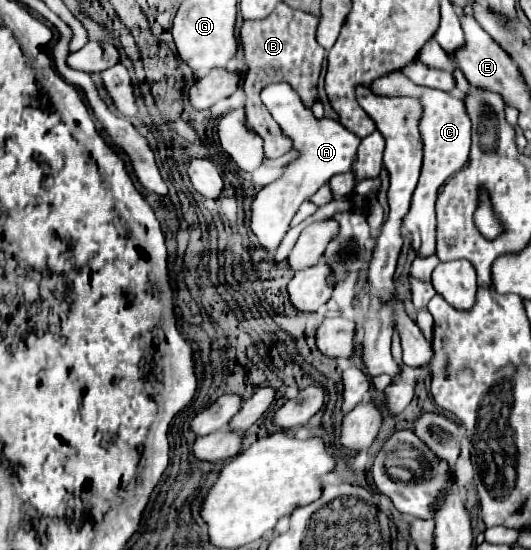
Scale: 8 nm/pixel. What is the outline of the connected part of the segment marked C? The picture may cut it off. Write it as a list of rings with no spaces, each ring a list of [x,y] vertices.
[[[393,72],[387,76],[381,76],[373,84],[373,92],[381,96],[419,96],[423,102],[423,118],[419,122],[421,138],[423,138],[423,168],[419,184],[413,192],[411,208],[403,218],[403,228],[411,232],[413,248],[419,256],[429,256],[435,252],[435,200],[439,194],[439,188],[445,184],[447,178],[457,174],[469,160],[469,148],[471,148],[471,120],[465,112],[465,102],[461,96],[415,86],[405,74]]]

